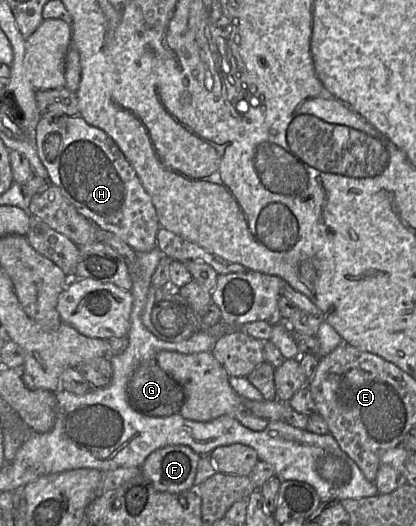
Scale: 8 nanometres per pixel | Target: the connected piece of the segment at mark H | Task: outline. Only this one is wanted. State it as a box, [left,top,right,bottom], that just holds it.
[34,115,160,253]

